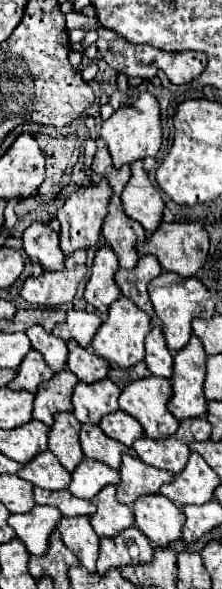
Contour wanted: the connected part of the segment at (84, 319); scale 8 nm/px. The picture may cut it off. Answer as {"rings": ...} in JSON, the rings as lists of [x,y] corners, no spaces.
{"rings":[[[69,310],[67,312],[67,320],[61,322],[59,326],[53,328],[53,334],[63,338],[63,340],[77,340],[79,346],[83,348],[89,348],[91,344],[91,338],[95,336],[97,328],[101,326],[101,318],[93,312],[87,312],[87,310]]]}

